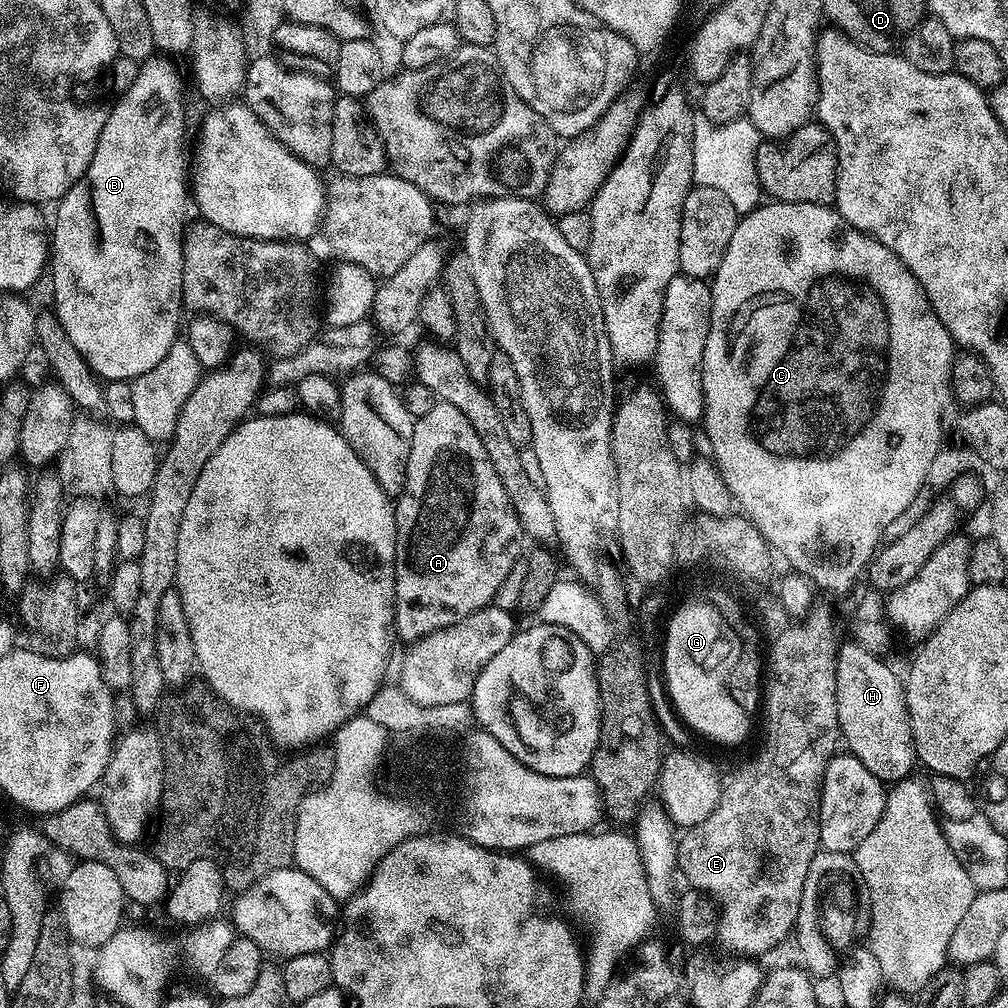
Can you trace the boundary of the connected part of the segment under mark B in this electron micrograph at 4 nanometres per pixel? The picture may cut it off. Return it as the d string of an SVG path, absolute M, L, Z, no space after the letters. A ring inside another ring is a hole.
M153 58L140 64L140 73L134 78L134 82L130 82L130 86L125 92L119 93L117 102L113 108L107 109L108 117L102 126L102 134L98 134L98 146L94 150L94 158L90 158L90 166L86 170L86 174L75 186L69 190L66 195L58 201L56 208L56 224L50 228L50 276L52 272L52 304L57 322L65 332L65 338L72 342L78 350L78 354L85 359L86 363L92 368L101 381L107 380L125 380L131 382L137 380L142 374L146 374L146 370L154 370L154 366L158 366L158 362L162 362L162 358L166 358L166 350L170 350L170 346L178 339L179 330L182 328L182 320L180 324L180 312L182 313L182 305L184 303L184 295L182 294L182 270L184 269L184 234L186 231L186 223L184 224L184 215L188 212L188 204L190 208L190 184L186 179L184 181L184 84L180 81L180 76L176 73L172 66L173 61L168 58Z

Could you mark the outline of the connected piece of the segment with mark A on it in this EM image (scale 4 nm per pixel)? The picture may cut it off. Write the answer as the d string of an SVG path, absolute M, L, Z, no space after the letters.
M436 402L433 408L415 419L414 434L412 435L412 445L410 454L404 470L404 488L399 496L395 497L394 507L396 509L396 562L392 566L392 595L394 597L394 632L401 636L405 642L421 640L424 636L429 636L432 632L438 632L443 628L448 628L452 624L458 623L462 618L466 618L472 612L477 612L492 604L494 594L498 586L502 586L506 574L521 559L520 540L522 533L520 523L512 509L512 503L506 498L506 490L502 490L502 482L490 466L490 458L486 458L486 450L482 446L482 438L470 426L466 414L458 410L458 406Z

